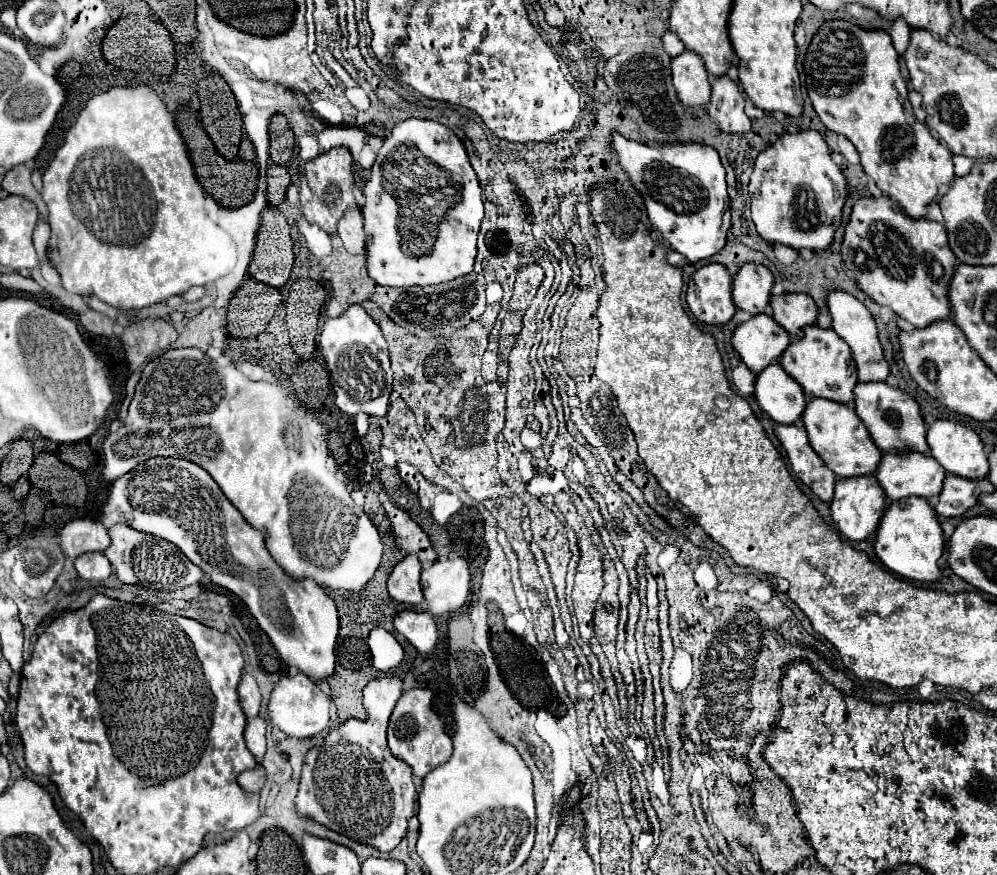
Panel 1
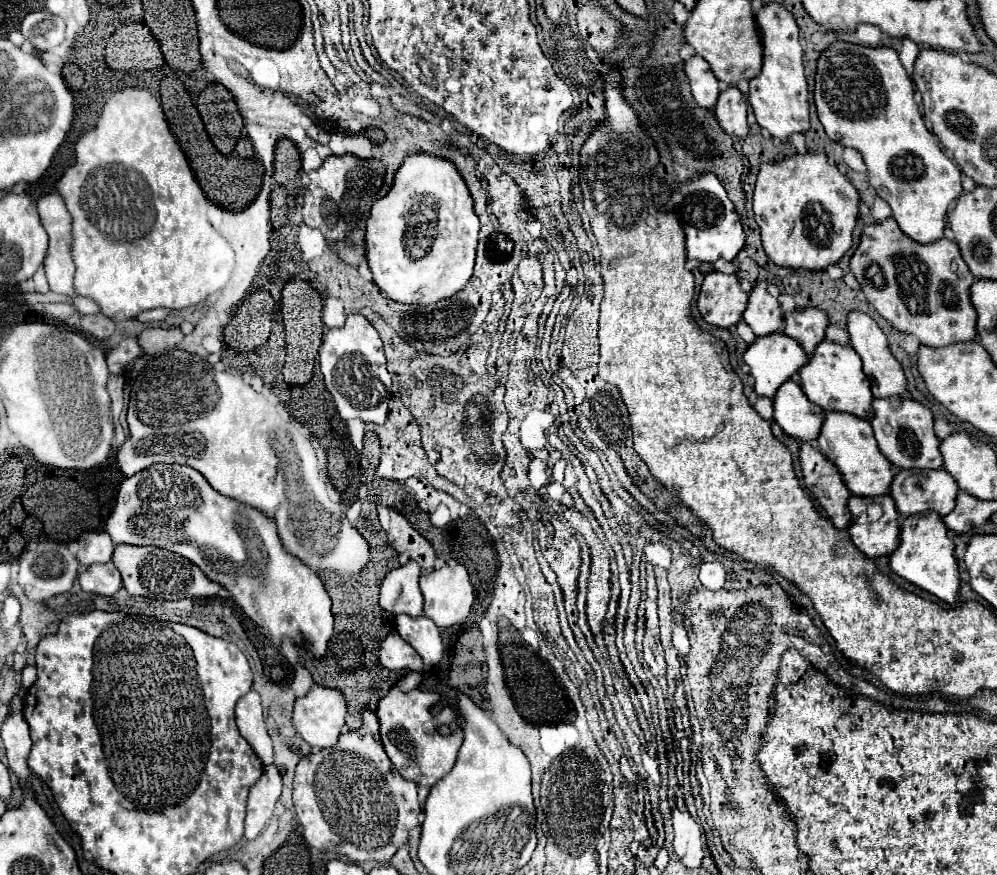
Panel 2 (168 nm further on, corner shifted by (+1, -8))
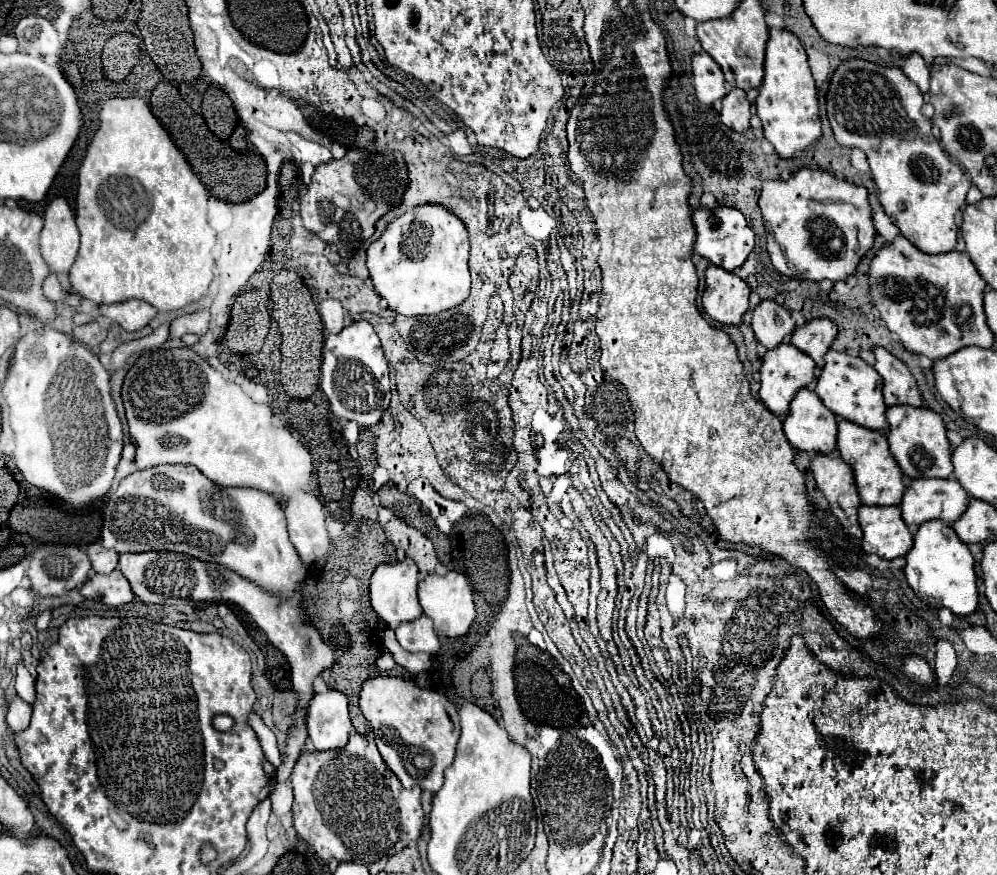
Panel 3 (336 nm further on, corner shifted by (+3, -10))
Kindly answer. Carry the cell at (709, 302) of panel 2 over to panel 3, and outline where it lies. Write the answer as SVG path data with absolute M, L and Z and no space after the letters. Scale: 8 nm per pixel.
M710 264L706 270L706 290L702 294L702 304L708 316L722 324L740 324L748 306L750 286L720 266Z

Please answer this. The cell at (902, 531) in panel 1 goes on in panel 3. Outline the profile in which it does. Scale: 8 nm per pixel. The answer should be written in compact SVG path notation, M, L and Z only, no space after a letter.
M930 520L916 532L914 548L906 556L908 564L904 574L914 594L930 608L950 608L956 616L970 616L978 610L978 576L974 570L974 558L958 534L944 522Z

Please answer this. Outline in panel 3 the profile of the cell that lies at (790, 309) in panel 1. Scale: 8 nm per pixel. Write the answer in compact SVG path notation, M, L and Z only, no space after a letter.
M816 318L792 334L792 344L808 354L818 368L824 366L824 354L830 350L834 338L838 336L838 326L828 318Z

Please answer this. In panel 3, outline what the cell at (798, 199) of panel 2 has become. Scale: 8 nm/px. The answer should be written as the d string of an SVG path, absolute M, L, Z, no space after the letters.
M802 168L790 180L768 180L760 194L774 268L798 280L842 282L856 274L864 254L874 246L876 228L864 186L838 180L824 170Z

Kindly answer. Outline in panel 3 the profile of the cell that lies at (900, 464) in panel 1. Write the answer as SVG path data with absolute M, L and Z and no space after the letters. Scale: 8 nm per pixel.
M922 478L922 480L910 482L910 486L904 492L900 508L902 508L902 518L908 524L908 528L916 530L922 522L928 522L928 520L942 520L948 524L956 522L966 512L968 502L970 502L970 494L960 486L958 480L954 480L954 478L948 478L948 480Z

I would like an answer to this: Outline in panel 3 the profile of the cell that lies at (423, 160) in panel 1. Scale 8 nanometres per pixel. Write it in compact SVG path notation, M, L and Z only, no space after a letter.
M436 204L416 206L396 218L368 248L368 270L388 308L404 316L440 314L462 304L470 294L468 232L462 220Z

